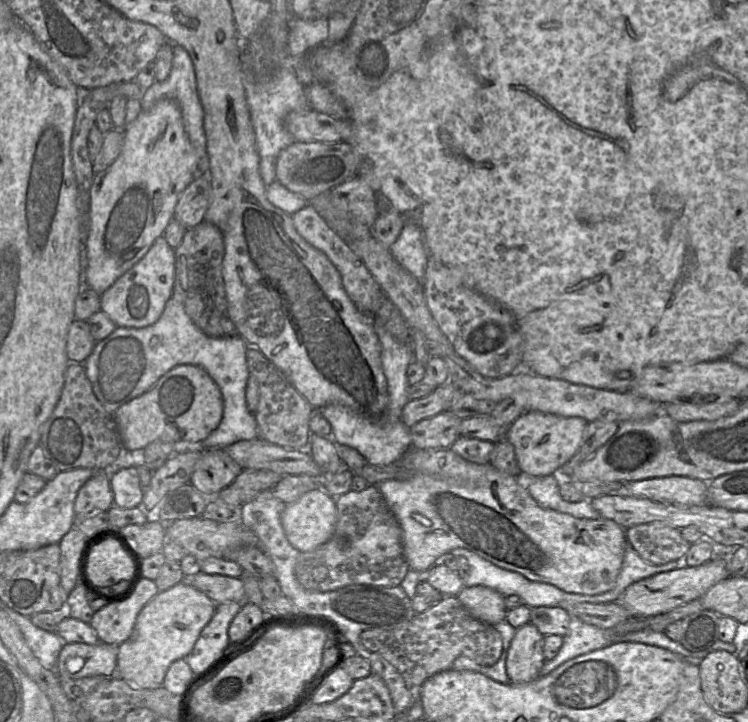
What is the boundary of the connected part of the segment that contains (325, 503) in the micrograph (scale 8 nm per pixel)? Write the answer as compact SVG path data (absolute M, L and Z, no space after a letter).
M323 487L309 491L296 502L287 504L281 516L282 526L290 544L299 552L309 552L328 541L335 529L337 509L335 498Z

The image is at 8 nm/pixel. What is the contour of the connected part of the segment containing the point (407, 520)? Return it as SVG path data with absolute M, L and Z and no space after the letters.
M410 447L399 462L411 475L405 480L385 480L377 488L396 518L410 569L428 572L437 559L455 548L465 548L499 568L517 572L528 580L551 584L567 593L598 595L612 590L620 574L627 540L626 529L613 520L579 519L541 507L520 477L496 470L489 462L469 462L450 448Z

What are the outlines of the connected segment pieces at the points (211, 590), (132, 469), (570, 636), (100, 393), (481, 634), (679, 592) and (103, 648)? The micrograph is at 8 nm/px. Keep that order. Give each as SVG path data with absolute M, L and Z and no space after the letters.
M202 571L192 576L184 576L184 583L203 592L215 604L229 601L243 603L246 593L242 578L205 574Z
M126 466L110 476L114 505L130 509L142 506L144 489L141 486L136 466Z
M570 615L569 632L563 636L563 644L558 654L552 660L544 662L540 676L551 673L573 658L605 648L613 643L609 629L598 628Z
M172 294L154 324L144 328L117 327L108 337L96 342L83 366L97 400L111 414L149 391L174 367L185 364L202 367L219 386L223 398L221 422L202 442L203 449L225 448L241 440L259 438L255 415L246 402L250 376L247 349L248 343L240 335L225 338L207 336L193 323L182 302Z
M445 596L392 630L362 631L360 641L398 670L413 701L419 701L423 683L434 674L451 669L457 657L465 656L479 665L492 666L499 660L503 648L502 637L495 627L472 617L456 596Z
M714 557L700 566L681 565L675 570L631 584L617 602L632 615L631 617L653 617L667 613L678 606L699 600L712 586L730 577L726 564L727 557Z
M102 642L95 645L64 643L55 671L59 677L71 679L118 676L116 675L117 647Z

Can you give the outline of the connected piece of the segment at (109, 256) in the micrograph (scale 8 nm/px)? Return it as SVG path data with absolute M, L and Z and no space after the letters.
M163 98L155 102L148 110L141 110L134 121L127 124L123 129L123 146L118 157L105 169L94 172L93 183L90 190L90 214L85 250L88 259L84 271L84 287L89 287L102 295L118 278L131 269L149 250L155 240L163 235L166 227L174 218L174 211L180 194L198 175L198 158L184 128L182 113L179 105L172 99Z

